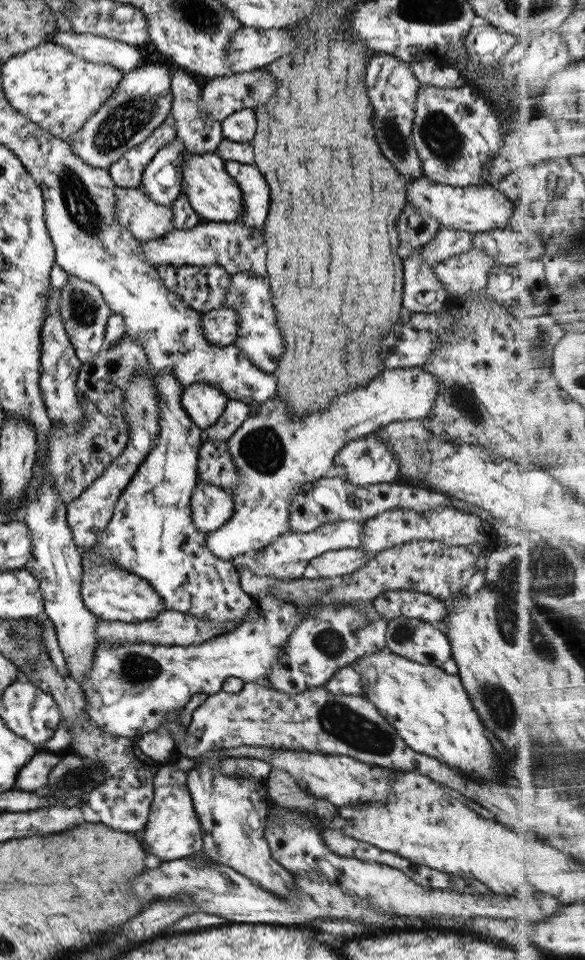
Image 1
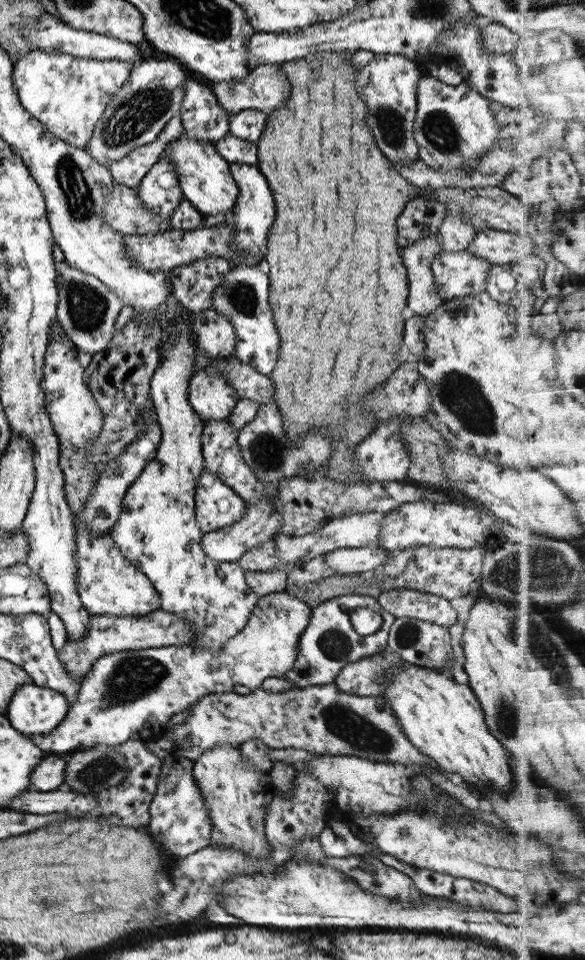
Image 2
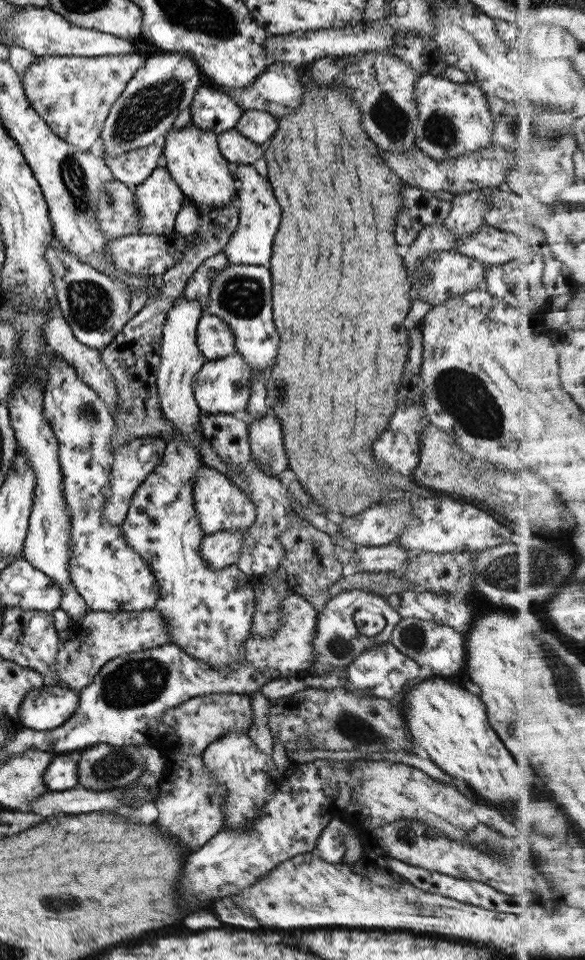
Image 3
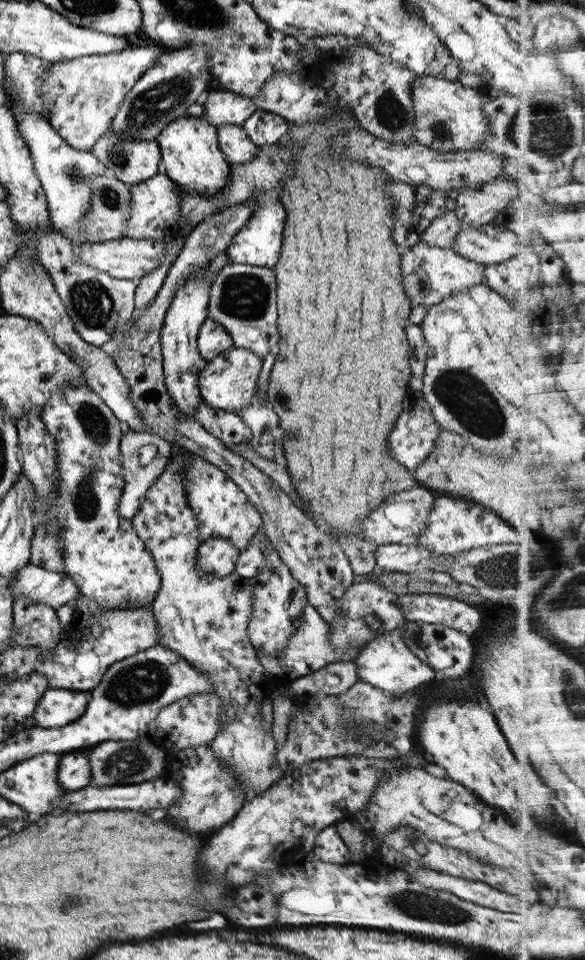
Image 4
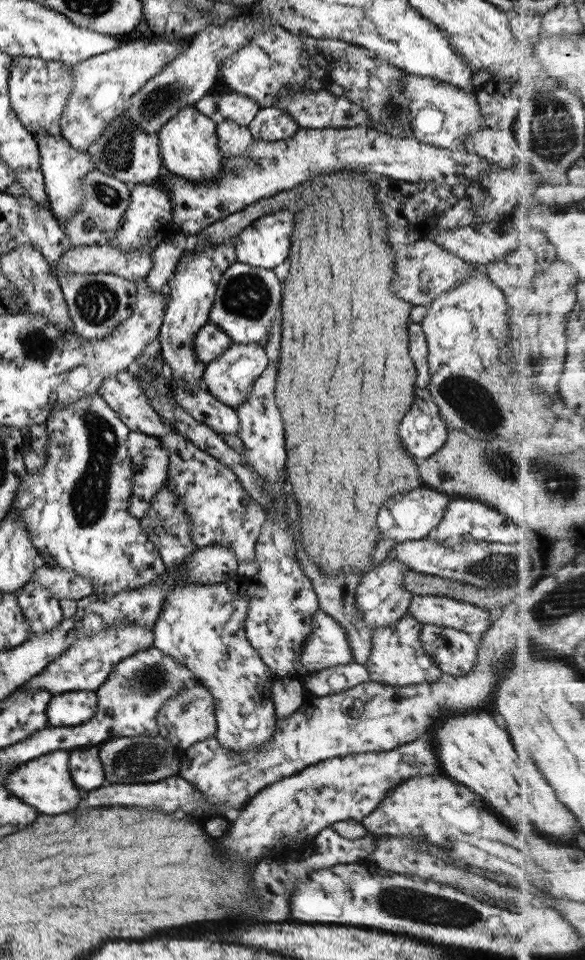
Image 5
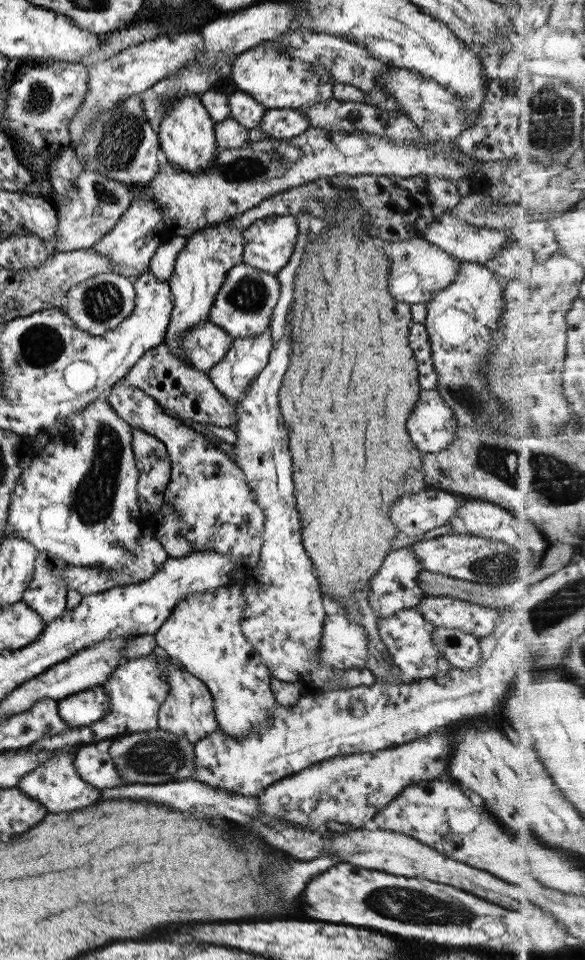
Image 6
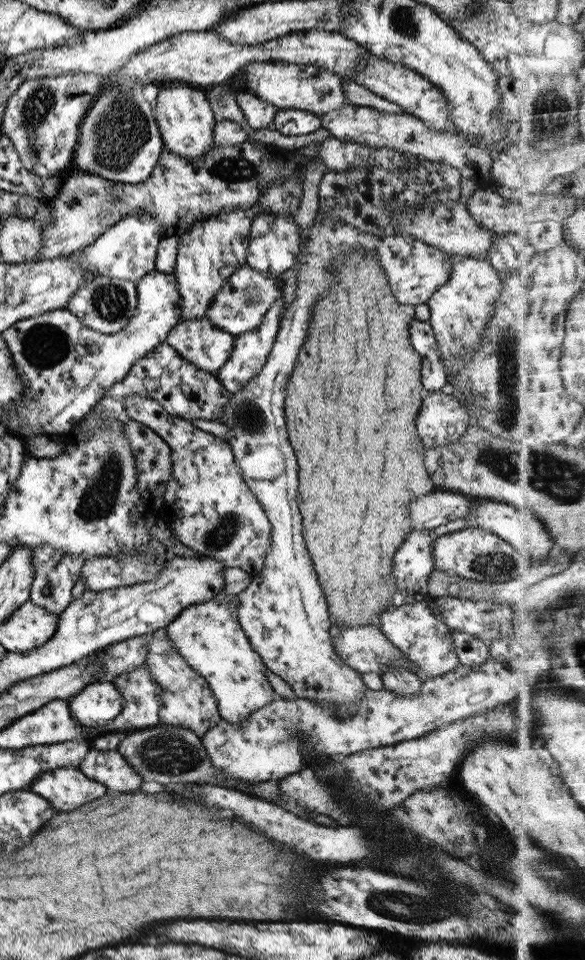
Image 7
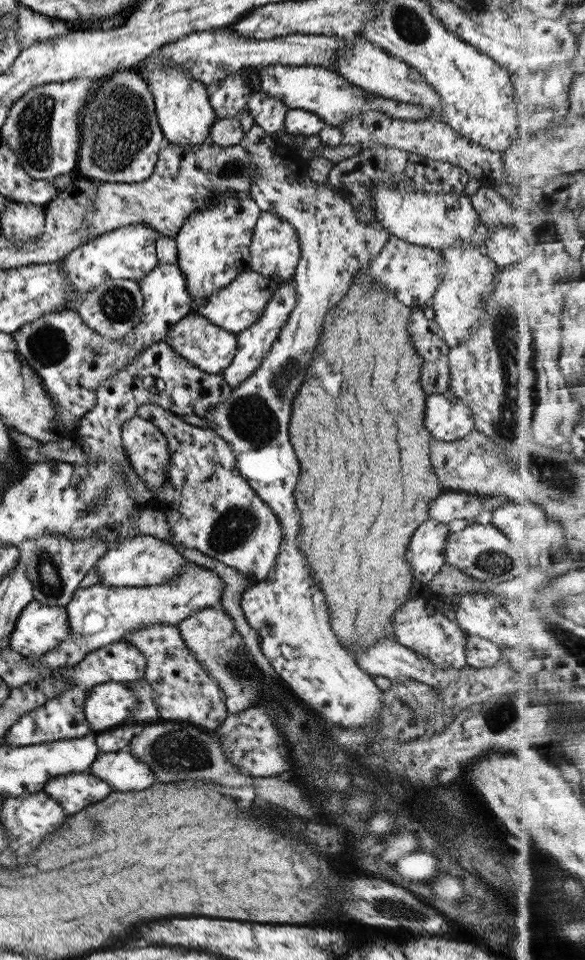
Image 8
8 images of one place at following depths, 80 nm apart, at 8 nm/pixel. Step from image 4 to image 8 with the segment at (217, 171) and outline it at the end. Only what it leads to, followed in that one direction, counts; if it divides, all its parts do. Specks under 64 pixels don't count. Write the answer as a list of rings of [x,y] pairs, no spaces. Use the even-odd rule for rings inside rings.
[[[150,62],[139,76],[153,91],[154,113],[167,143],[177,146],[199,146],[208,142],[211,125],[217,120],[208,101],[205,85],[195,80],[188,72],[170,66],[170,62]]]

